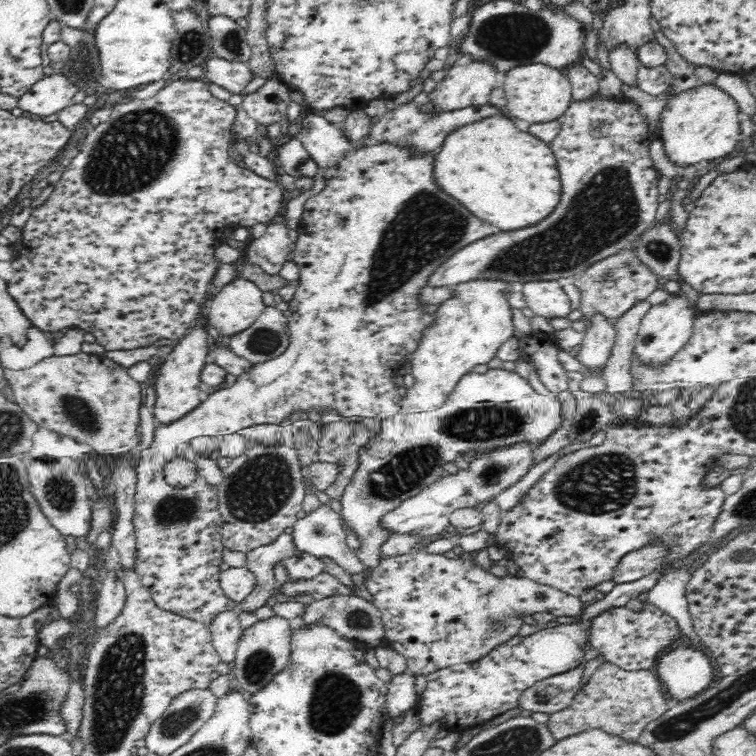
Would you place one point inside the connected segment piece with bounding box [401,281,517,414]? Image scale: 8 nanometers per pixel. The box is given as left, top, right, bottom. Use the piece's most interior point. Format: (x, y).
(469, 328)

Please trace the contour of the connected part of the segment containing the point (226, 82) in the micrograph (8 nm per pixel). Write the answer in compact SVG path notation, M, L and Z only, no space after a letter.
M210 56L205 62L203 79L226 88L232 94L238 94L246 88L254 76L250 67L244 62L232 62L224 58Z

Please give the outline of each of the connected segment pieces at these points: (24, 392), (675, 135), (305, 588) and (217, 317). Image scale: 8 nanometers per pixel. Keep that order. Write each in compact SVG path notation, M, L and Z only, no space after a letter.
M82 351L70 356L54 355L40 360L30 368L22 368L22 370L4 368L3 374L7 384L13 390L15 403L39 427L57 432L62 437L70 436L80 444L89 444L92 447L91 452L102 454L102 456L122 457L140 444L140 433L138 433L142 403L140 382L127 373L126 367L107 359L106 356L92 355Z
M702 84L692 89L685 90L672 97L664 107L659 118L660 132L658 138L664 144L666 157L676 167L687 167L693 164L707 162L709 164L720 161L723 157L731 154L738 147L740 138L740 121L743 115L740 114L736 101L722 92L715 84Z
M322 573L312 578L312 580L294 580L294 582L286 581L282 585L277 585L274 592L281 591L287 596L296 596L300 593L320 593L323 597L345 594L352 594L350 588L342 585L334 576L329 573Z
M238 276L208 302L208 323L218 330L223 341L250 328L266 307L262 294L263 291L256 284Z

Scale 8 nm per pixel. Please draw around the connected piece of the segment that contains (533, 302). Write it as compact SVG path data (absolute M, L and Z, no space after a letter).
M544 280L520 286L526 307L544 318L566 318L572 311L570 299L563 290L563 282Z

